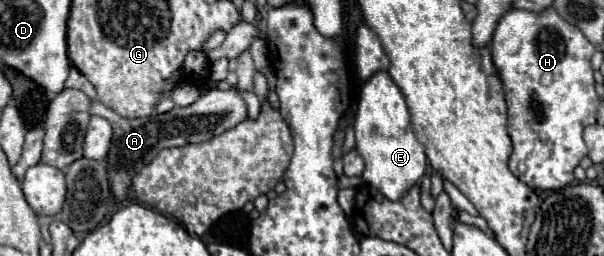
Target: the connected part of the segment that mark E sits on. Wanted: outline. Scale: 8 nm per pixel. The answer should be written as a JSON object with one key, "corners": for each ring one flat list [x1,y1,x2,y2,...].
{"corners":[[388,72,374,74,360,92,356,122,356,150,366,162,366,170,362,174,364,182,376,188,384,198,396,202,400,200,426,172,426,152,424,146,416,140,414,130,410,126,410,114,406,100]]}

